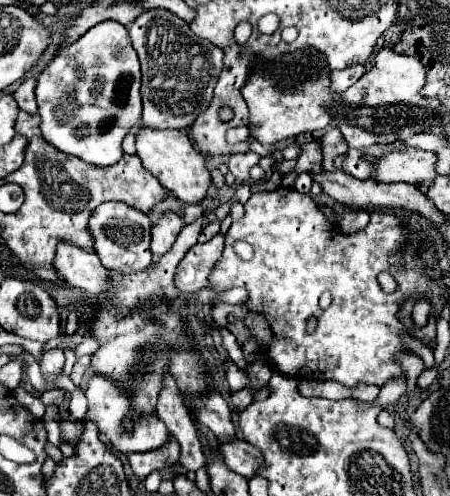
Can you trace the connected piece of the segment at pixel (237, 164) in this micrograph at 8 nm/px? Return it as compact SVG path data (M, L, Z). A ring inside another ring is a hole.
M247 151L243 155L231 155L229 157L229 171L233 173L235 181L239 183L244 183L249 179L249 171L251 167L257 165L261 161L261 157L254 153L253 151Z

